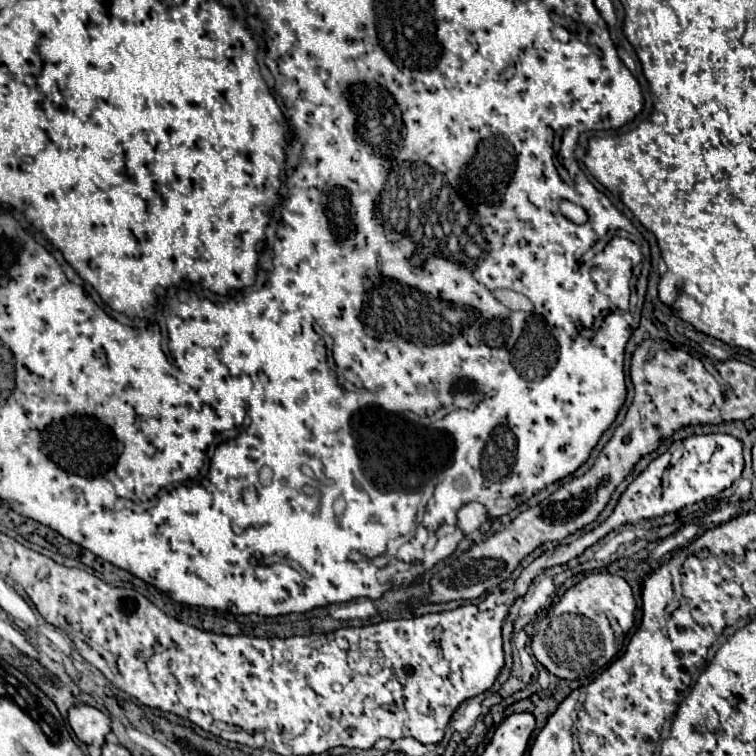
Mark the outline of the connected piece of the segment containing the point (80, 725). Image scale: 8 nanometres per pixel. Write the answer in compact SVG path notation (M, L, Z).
M74 705L68 713L68 721L76 737L88 745L102 747L110 733L110 717L88 705Z

